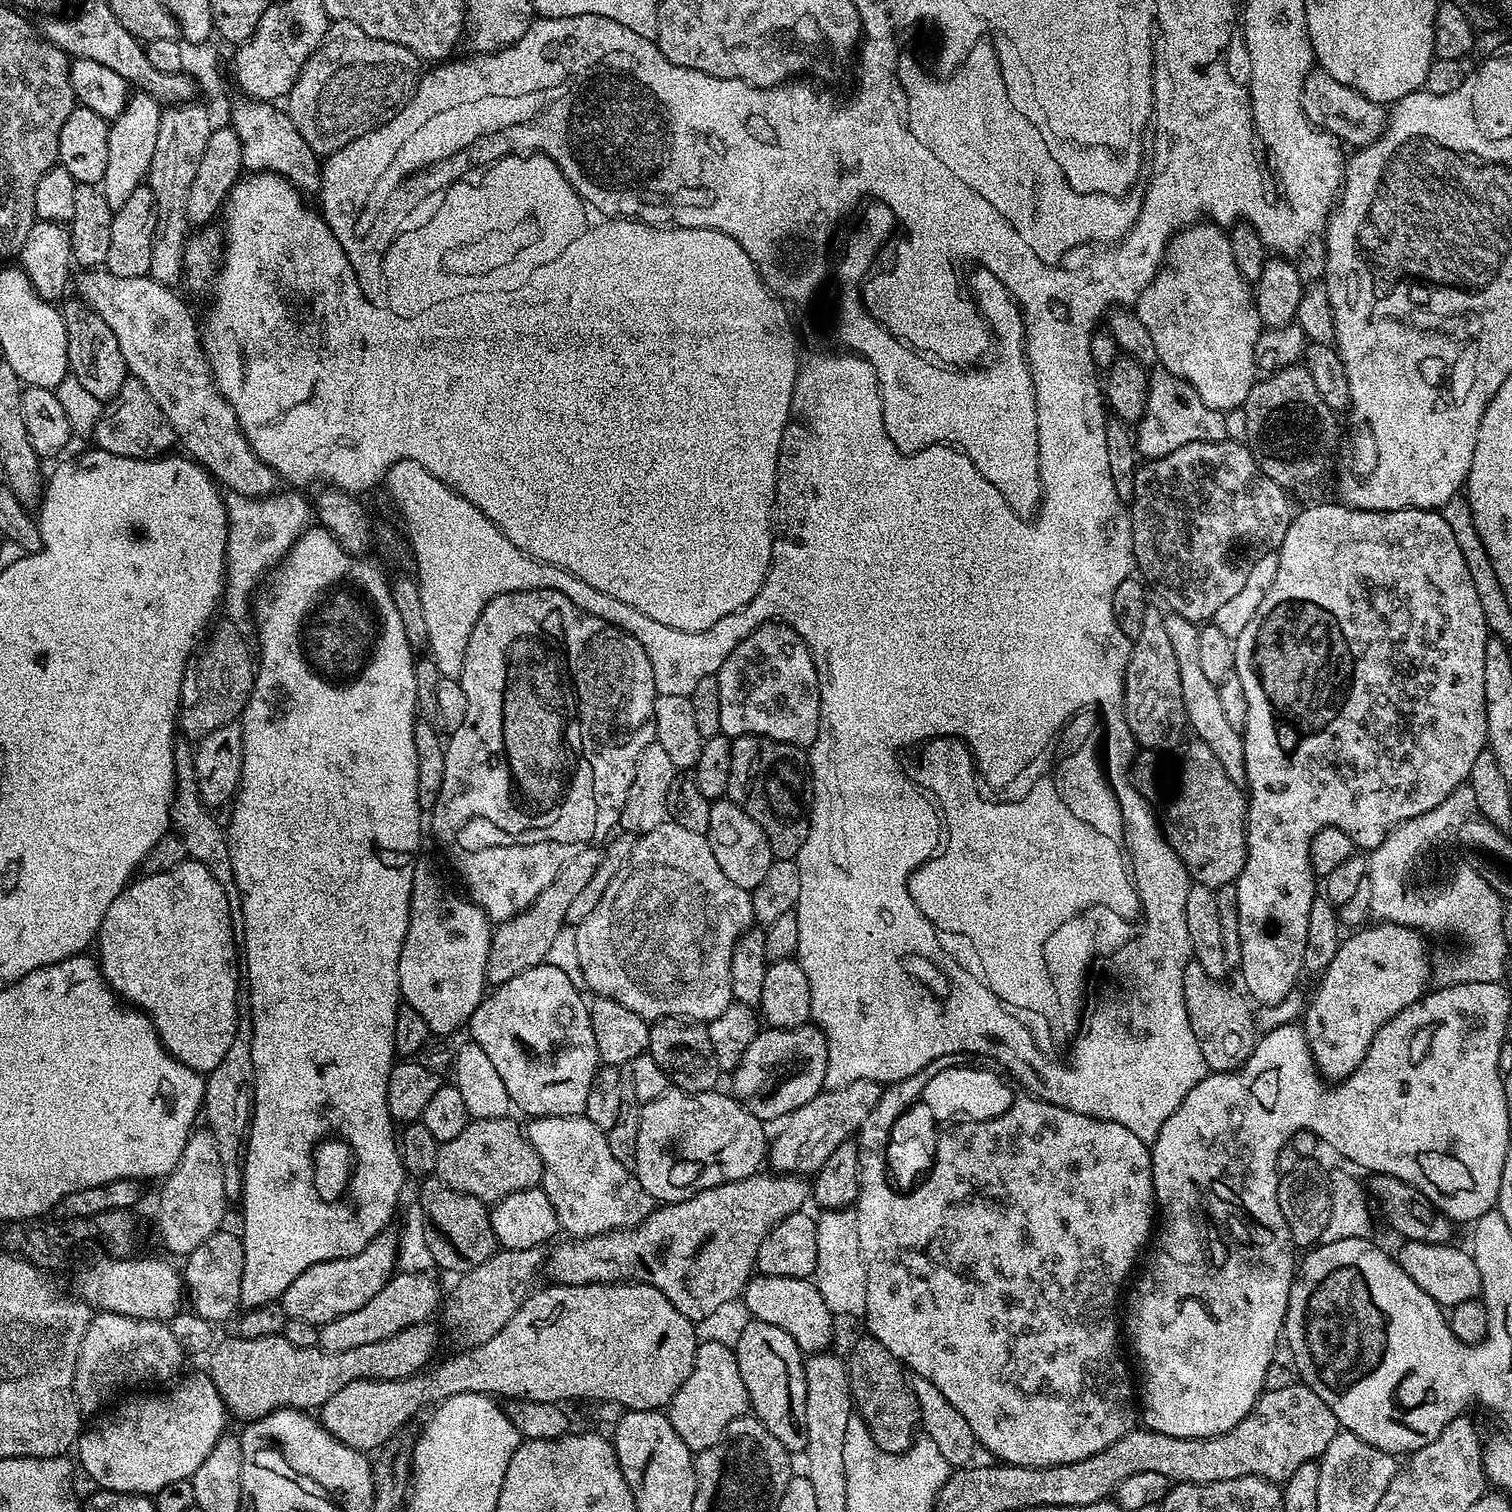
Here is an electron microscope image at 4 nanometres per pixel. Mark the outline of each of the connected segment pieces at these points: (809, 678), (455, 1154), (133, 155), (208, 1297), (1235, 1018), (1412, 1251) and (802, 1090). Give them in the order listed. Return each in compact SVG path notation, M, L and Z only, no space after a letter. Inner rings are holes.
M769 622L755 628L722 662L715 675L722 702L721 733L729 738L765 736L807 749L818 738L820 687L806 642L786 624Z
M509 1117L490 1118L489 1120L469 1119L466 1130L458 1134L458 1138L445 1140L438 1150L438 1162L435 1175L447 1188L458 1190L462 1196L473 1196L489 1206L497 1204L502 1198L514 1194L518 1190L535 1188L541 1183L542 1169L536 1152L532 1149L525 1129L520 1128Z
M142 91L129 95L122 114L111 121L108 126L108 141L110 154L106 158L106 174L102 187L106 194L106 202L110 202L112 209L121 208L134 190L138 190L145 183L150 162L154 158L154 146L158 146L158 126L162 115L162 106L153 96Z
M227 1230L210 1234L198 1250L190 1253L182 1264L182 1279L187 1299L192 1299L191 1311L202 1318L219 1322L231 1321L241 1307L240 1291L242 1290L242 1266L244 1265L244 1241ZM184 1264L184 1268L183 1268ZM232 1316L232 1317L231 1317Z
M1194 962L1184 967L1182 994L1186 998L1190 1030L1194 1030L1198 1050L1202 1050L1209 1073L1233 1072L1242 1067L1258 1039L1257 1017L1249 997L1243 991L1235 992L1224 980L1210 978L1210 974Z
M1404 1240L1401 1248L1394 1252L1398 1266L1434 1298L1445 1309L1458 1306L1458 1302L1470 1302L1481 1295L1482 1278L1478 1274L1478 1266L1474 1262L1471 1251L1467 1247L1455 1248L1455 1243L1435 1244L1434 1242L1414 1242Z
M809 1022L797 1028L769 1028L757 1032L754 1042L746 1046L742 1062L738 1062L736 1071L731 1073L731 1091L737 1100L743 1102L759 1120L771 1122L783 1121L794 1110L806 1106L810 1098L825 1091L826 1062L828 1061L828 1039L821 1028Z

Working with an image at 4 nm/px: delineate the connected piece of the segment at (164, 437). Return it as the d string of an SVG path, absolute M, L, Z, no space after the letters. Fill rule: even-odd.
M131 378L124 380L122 390L118 390L116 397L103 405L90 436L92 440L96 439L95 447L99 451L139 460L153 460L155 456L171 453L178 444L166 414L158 410L158 402L150 398L142 382Z

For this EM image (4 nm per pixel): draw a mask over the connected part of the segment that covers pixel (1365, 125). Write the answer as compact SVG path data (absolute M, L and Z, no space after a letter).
M1313 70L1308 73L1302 86L1302 110L1306 118L1316 128L1334 134L1337 141L1352 144L1353 149L1364 148L1374 142L1384 133L1386 123L1386 108L1366 98L1358 90L1338 82L1338 78L1330 78L1323 70Z

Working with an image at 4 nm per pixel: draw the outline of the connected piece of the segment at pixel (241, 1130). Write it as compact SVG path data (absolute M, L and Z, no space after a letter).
M247 977L238 978L238 989L235 990L235 1034L230 1049L222 1062L210 1073L207 1073L204 1084L204 1118L208 1120L208 1131L217 1143L218 1158L222 1165L222 1186L230 1202L237 1201L243 1195L245 1150L248 1148L249 1130L252 1124L252 1105L255 1103L255 1072L253 1070L252 1030L253 1012L250 1006L250 986Z

